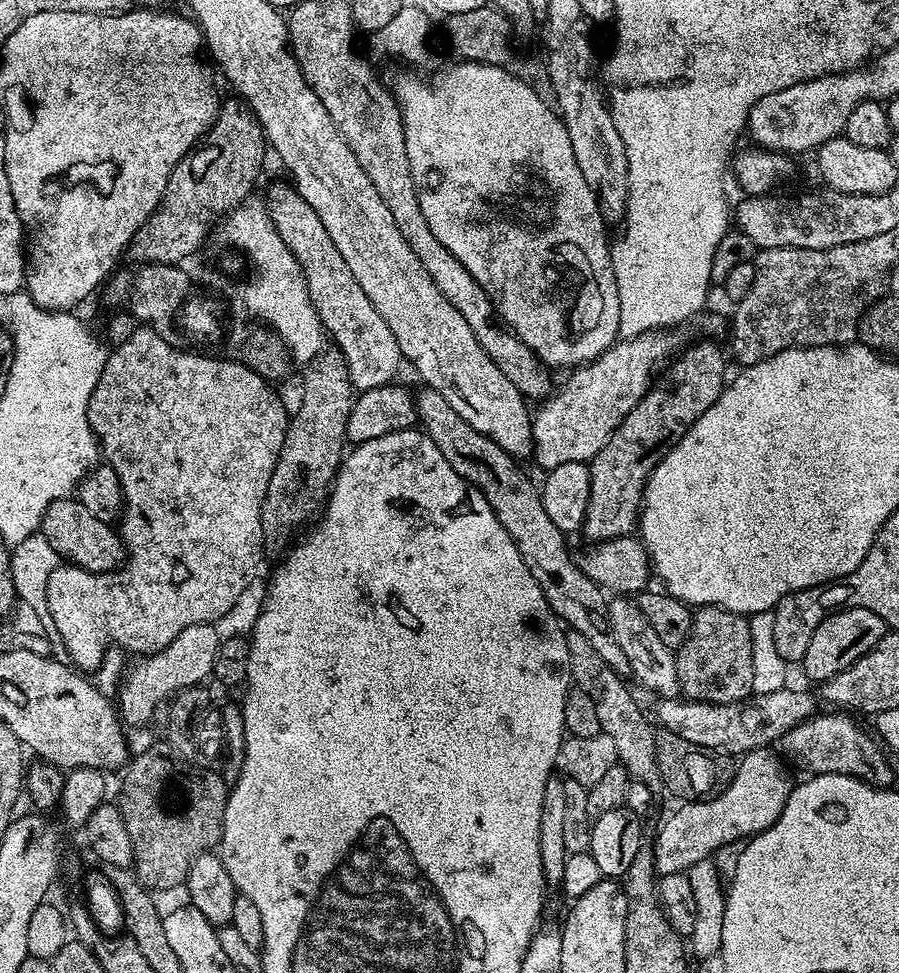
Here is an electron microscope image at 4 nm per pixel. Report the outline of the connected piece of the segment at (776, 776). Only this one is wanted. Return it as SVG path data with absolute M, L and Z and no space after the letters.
M767 746L747 752L739 762L727 790L713 797L685 801L665 820L652 844L659 875L683 875L698 861L709 859L720 846L764 832L781 817L794 787L783 757Z

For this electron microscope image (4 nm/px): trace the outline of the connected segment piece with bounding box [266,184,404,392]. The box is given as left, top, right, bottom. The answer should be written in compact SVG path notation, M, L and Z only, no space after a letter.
M288 184L273 188L268 200L266 199L266 211L274 222L279 237L295 255L295 260L303 270L311 304L329 339L340 349L347 362L348 377L353 389L361 392L391 383L397 377L395 375L404 360L401 348L391 333L390 326L386 325L370 298L363 293L362 286L355 281L350 266L343 261L342 254L338 253L333 239L319 221L318 214Z

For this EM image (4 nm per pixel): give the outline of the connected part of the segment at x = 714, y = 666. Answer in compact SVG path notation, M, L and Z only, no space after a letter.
M700 606L695 609L690 634L682 646L675 649L676 682L679 691L693 701L710 704L738 704L753 695L752 671L750 670L750 626L748 617L740 616L725 608Z

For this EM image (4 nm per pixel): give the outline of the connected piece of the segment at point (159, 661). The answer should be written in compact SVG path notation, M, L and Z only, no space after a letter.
M195 623L192 626L186 626L178 637L170 642L170 646L164 647L158 652L154 652L148 656L140 656L135 663L134 661L125 669L125 673L121 680L118 693L118 711L121 721L128 725L140 726L146 723L156 710L158 703L165 703L172 695L175 695L181 688L190 688L204 682L204 678L208 678L213 670L214 658L217 657L218 646L222 639L221 632L215 623Z

